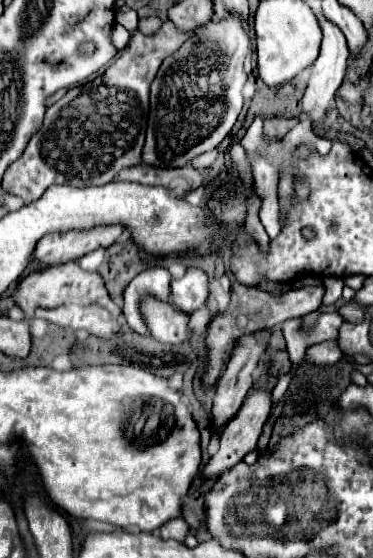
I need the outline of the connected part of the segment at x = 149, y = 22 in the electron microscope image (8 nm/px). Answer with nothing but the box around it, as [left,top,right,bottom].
[139,17,163,35]

